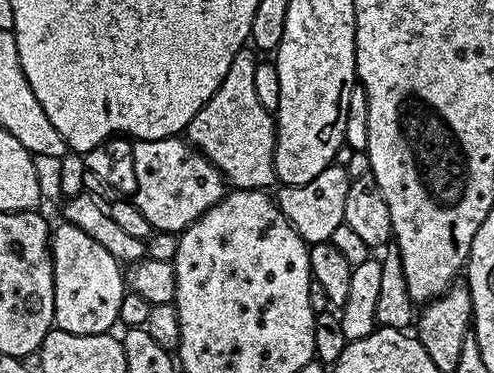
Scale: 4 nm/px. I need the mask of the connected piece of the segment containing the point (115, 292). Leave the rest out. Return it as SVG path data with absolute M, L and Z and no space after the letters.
M61 221L59 223L60 227L53 229L50 234L50 249L52 251L52 267L54 268L54 326L55 329L65 330L71 334L107 334L113 329L112 325L115 327L117 325L120 309L122 308L122 300L124 299L126 293L126 274L122 269L121 263L116 260L114 256L98 244L97 241L93 239L86 232L82 231L80 228L76 227L72 223L66 221Z

